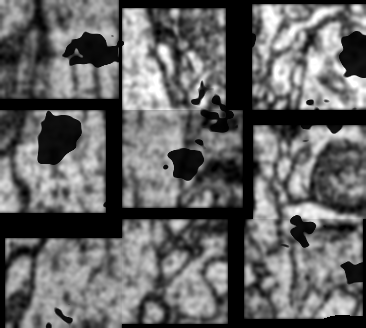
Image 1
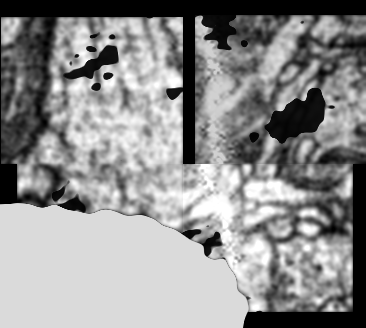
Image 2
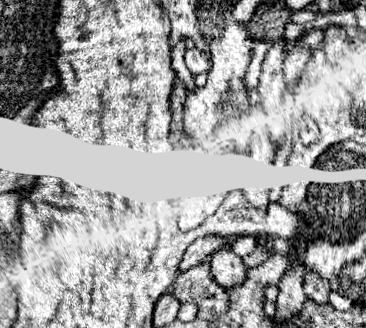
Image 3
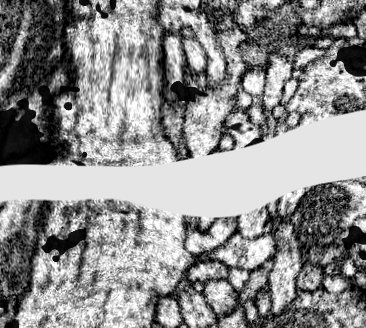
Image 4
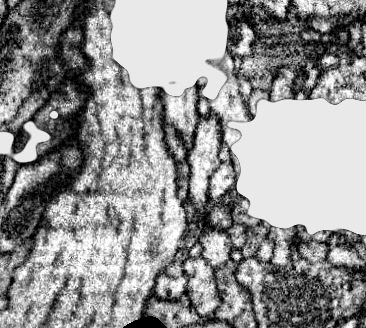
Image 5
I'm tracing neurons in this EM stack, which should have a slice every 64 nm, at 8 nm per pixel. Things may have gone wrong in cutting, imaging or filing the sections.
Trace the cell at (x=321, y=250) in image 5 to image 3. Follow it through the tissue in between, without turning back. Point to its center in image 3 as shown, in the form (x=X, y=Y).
(x=316, y=289)

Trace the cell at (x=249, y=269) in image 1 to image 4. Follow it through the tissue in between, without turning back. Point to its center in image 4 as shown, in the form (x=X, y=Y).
(x=221, y=296)

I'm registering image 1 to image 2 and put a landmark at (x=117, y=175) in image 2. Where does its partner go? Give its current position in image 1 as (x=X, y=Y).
(x=87, y=171)

